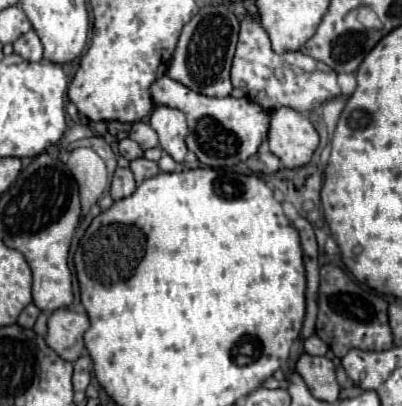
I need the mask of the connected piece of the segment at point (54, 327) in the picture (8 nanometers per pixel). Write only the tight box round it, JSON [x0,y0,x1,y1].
[48,308,90,362]

